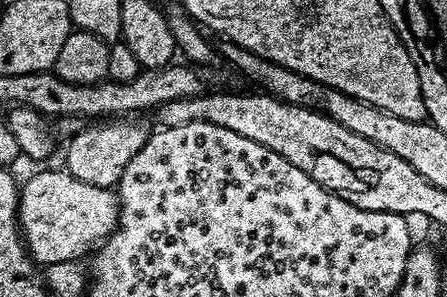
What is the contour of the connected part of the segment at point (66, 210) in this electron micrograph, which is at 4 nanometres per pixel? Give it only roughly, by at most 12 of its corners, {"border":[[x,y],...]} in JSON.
{"border":[[68,170],[19,188],[19,231],[41,266],[80,261],[117,228],[110,189]]}

